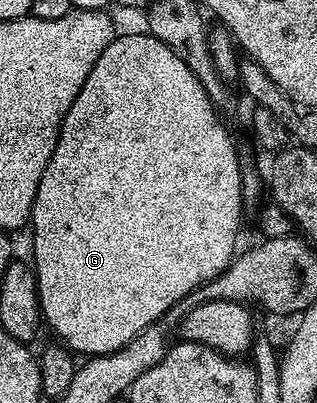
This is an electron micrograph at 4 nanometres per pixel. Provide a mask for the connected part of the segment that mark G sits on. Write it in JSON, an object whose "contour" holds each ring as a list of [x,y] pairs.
{"contour":[[[141,31],[141,33],[128,33],[125,37],[117,35],[113,37],[112,42],[106,47],[106,51],[102,51],[102,55],[98,55],[98,63],[94,63],[94,71],[90,71],[90,75],[86,75],[86,83],[82,83],[82,91],[78,91],[78,99],[74,99],[74,103],[70,103],[70,111],[66,111],[66,115],[62,119],[62,127],[56,140],[54,155],[50,155],[50,163],[46,163],[46,171],[42,171],[42,183],[38,183],[38,195],[34,195],[34,207],[30,218],[30,230],[32,229],[32,257],[30,256],[30,261],[36,271],[36,290],[40,296],[42,321],[47,328],[49,325],[56,332],[55,340],[63,345],[65,349],[76,355],[84,353],[83,356],[85,358],[118,351],[123,345],[130,343],[130,339],[134,339],[134,335],[138,335],[146,327],[150,327],[154,322],[159,321],[164,313],[170,311],[182,298],[188,297],[198,286],[214,280],[223,269],[227,269],[232,264],[232,258],[238,249],[236,236],[240,233],[242,161],[240,161],[239,155],[236,154],[236,145],[232,142],[232,137],[228,134],[227,127],[220,122],[220,117],[221,114],[210,103],[202,83],[198,83],[194,71],[190,71],[190,67],[186,67],[186,63],[182,63],[182,59],[178,59],[178,55],[174,55],[174,51],[170,51],[170,47],[166,47],[166,43],[162,43],[157,37],[153,37],[151,33]]]}

